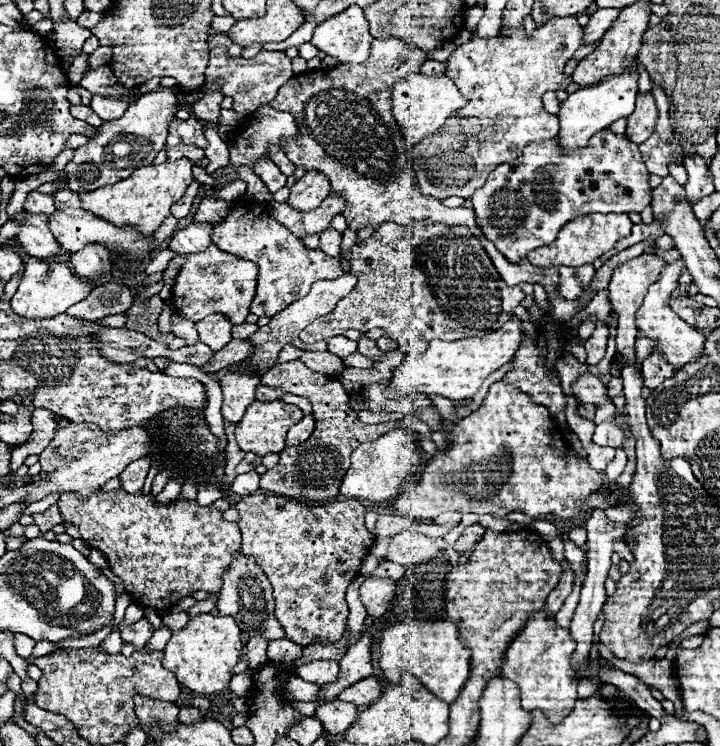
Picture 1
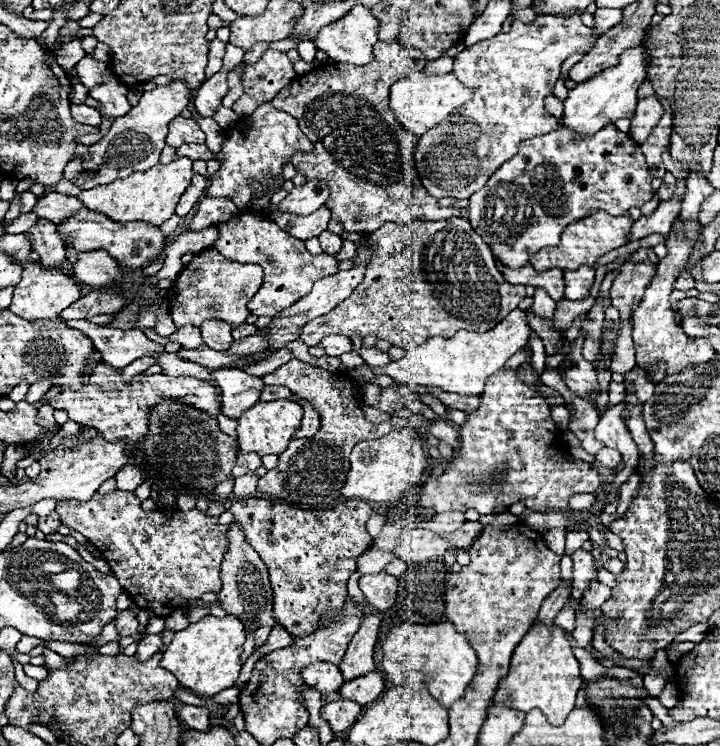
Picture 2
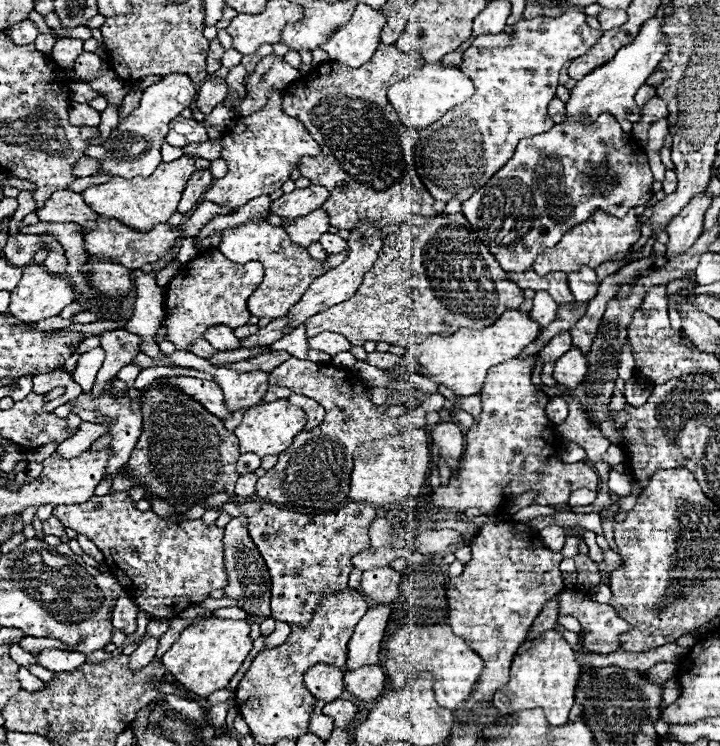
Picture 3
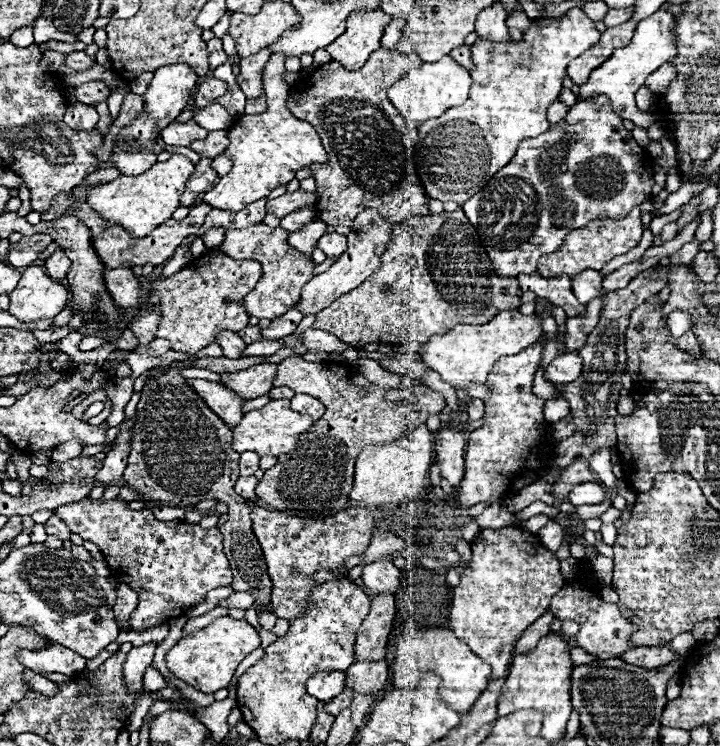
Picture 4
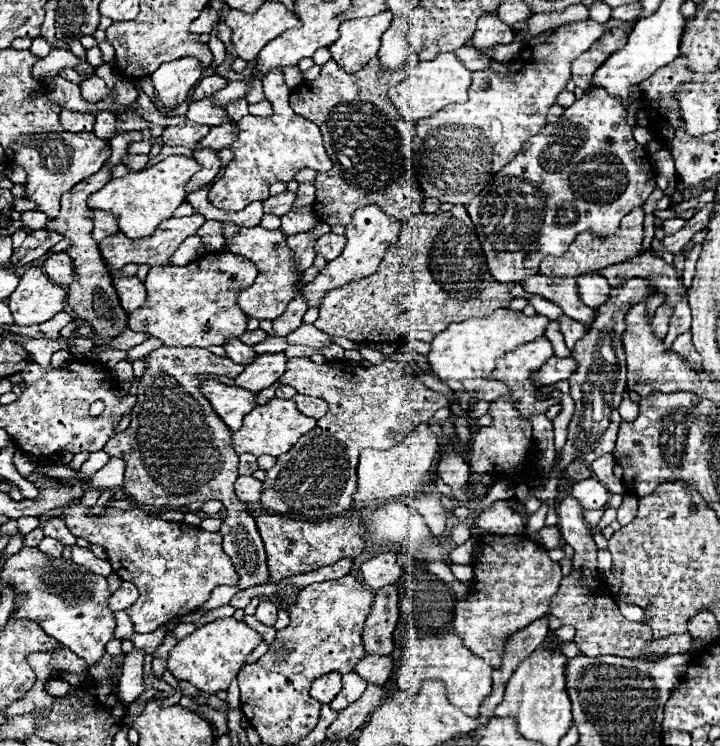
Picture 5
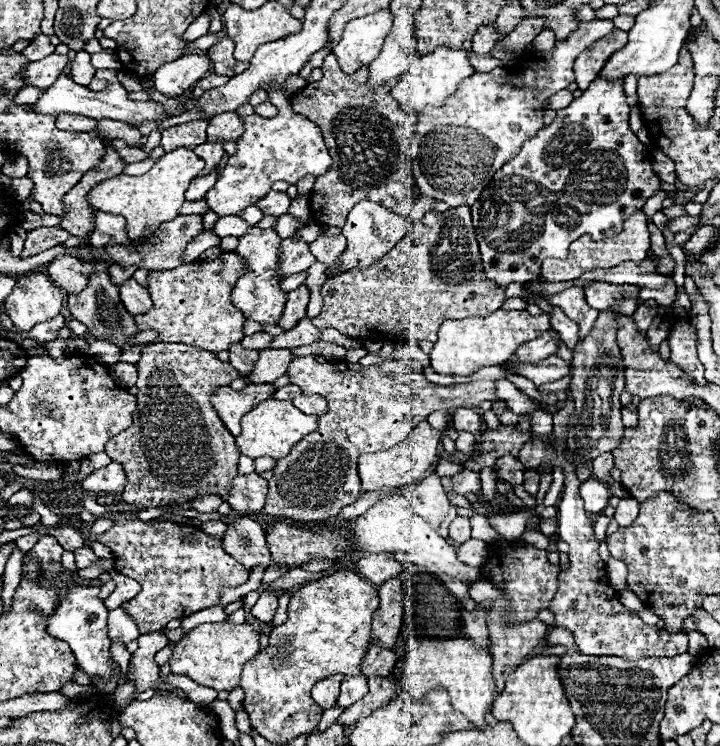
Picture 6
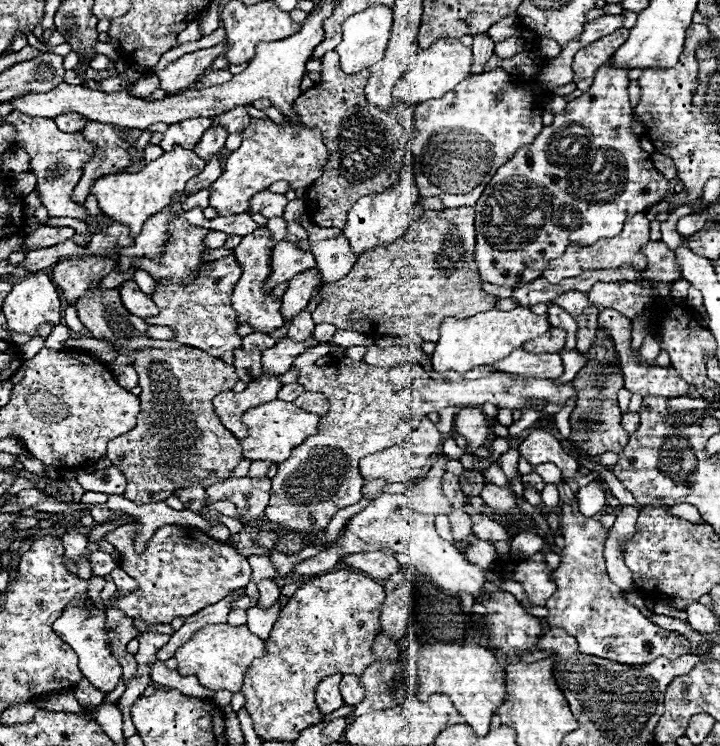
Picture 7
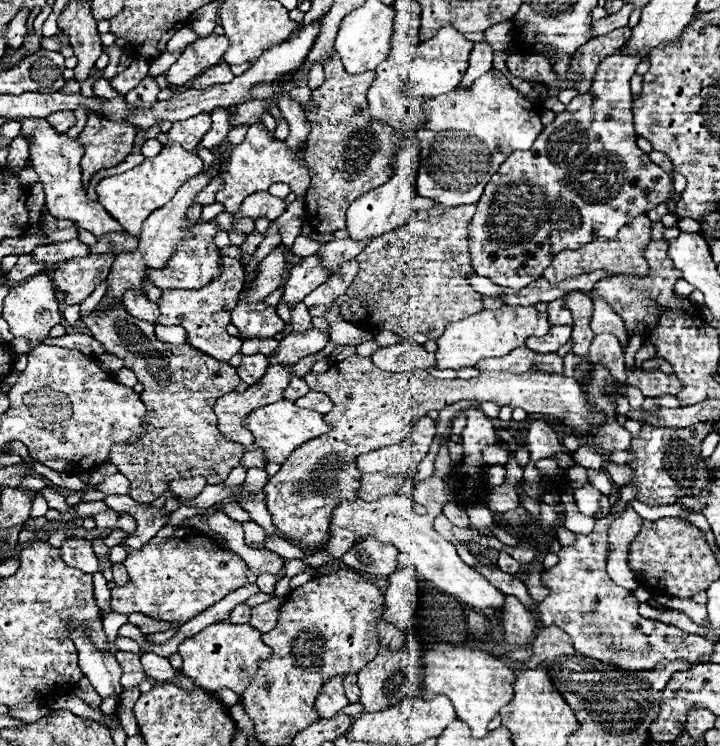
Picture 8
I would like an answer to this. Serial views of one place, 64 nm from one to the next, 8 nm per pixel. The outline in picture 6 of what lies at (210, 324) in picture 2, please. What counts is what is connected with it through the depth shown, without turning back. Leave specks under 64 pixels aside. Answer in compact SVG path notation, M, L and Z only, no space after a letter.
M240 344L230 346L228 354L230 354L230 364L240 372L240 376L246 376L252 370L254 362L258 360L258 350L248 350Z

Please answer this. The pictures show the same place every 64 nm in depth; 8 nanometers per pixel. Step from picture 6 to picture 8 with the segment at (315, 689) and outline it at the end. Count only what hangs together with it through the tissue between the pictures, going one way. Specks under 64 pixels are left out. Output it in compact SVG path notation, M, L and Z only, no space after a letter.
M334 676L332 680L328 680L320 694L316 696L316 712L320 718L334 718L344 706L348 706L348 700L344 698L344 688L342 688L342 678Z

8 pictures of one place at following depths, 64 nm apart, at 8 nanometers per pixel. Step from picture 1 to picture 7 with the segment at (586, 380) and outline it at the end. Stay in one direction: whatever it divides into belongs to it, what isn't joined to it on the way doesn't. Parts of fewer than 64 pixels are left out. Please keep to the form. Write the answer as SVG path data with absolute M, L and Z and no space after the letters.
M522 348L514 350L508 358L492 364L500 372L510 372L528 378L560 378L564 372L558 354L528 354Z

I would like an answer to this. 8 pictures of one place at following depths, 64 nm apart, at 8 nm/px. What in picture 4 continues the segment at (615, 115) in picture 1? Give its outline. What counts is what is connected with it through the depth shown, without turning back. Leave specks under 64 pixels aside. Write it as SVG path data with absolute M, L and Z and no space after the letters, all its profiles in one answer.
M668 6L658 10L658 12L654 12L652 16L644 18L636 26L632 42L628 46L624 46L624 48L618 48L612 54L612 58L608 58L602 66L592 70L592 74L586 80L586 84L580 86L580 92L576 96L578 102L582 102L584 98L598 98L600 94L604 94L610 100L610 104L616 110L616 114L620 114L620 118L632 120L636 126L650 128L656 122L656 118L652 114L640 112L636 108L634 94L636 94L636 90L640 86L644 86L644 80L654 70L658 70L664 62L670 62L676 56L676 40L674 40L674 34L672 34L672 26L674 26L674 14L668 12Z

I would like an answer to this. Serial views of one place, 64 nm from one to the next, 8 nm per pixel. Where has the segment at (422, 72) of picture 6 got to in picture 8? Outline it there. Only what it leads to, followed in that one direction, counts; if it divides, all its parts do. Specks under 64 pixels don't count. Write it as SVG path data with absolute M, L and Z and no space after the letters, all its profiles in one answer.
M452 26L442 28L432 40L422 42L418 46L414 66L410 70L408 82L404 84L404 94L412 94L420 98L434 98L434 96L452 92L462 82L462 76L466 74L466 68L470 62L470 50L472 50L472 42L468 42L464 34L456 32Z

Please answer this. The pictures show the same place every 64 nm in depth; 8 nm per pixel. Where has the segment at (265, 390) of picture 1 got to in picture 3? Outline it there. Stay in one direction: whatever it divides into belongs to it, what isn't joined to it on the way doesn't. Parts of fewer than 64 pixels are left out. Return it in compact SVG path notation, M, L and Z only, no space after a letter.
M268 386L266 394L264 394L264 402L274 402L274 400L280 400L280 398L288 398L292 394L292 390L284 388L284 386Z

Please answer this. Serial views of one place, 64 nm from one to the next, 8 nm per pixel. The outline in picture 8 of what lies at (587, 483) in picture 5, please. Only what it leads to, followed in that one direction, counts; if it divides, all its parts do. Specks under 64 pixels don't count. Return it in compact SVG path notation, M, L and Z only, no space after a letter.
M584 484L582 488L574 490L574 498L580 514L596 516L600 512L600 496L602 496L600 490L596 490L592 484Z

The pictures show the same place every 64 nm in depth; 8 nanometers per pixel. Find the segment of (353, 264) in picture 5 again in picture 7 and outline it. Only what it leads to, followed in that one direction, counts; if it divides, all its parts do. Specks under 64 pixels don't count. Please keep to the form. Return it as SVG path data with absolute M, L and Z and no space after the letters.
M410 158L404 164L402 170L402 180L398 186L388 188L386 192L378 194L378 196L364 196L358 202L354 202L354 206L348 212L348 222L344 226L344 236L350 242L350 248L356 256L376 248L376 246L388 246L392 242L396 242L396 238L404 236L404 230L408 230L412 218L410 212L414 208L414 204L418 202L418 188L414 182L414 174L412 174L412 162Z

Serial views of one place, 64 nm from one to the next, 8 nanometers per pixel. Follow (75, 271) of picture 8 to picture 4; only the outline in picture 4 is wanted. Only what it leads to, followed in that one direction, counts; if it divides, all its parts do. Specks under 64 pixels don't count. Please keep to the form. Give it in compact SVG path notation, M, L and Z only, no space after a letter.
M56 250L56 252L44 262L44 266L46 266L46 272L48 272L52 278L64 280L64 278L66 278L66 272L68 272L68 268L70 268L70 260L66 258L66 254L64 254L62 250Z

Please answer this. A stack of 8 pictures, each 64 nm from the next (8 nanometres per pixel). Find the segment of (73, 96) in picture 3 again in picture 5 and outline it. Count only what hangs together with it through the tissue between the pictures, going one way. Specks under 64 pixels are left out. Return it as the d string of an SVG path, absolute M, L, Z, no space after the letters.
M92 76L92 78L84 80L80 84L80 92L84 94L84 98L88 98L88 102L96 102L96 100L100 100L100 98L110 94L106 82L102 78L98 78L98 76Z

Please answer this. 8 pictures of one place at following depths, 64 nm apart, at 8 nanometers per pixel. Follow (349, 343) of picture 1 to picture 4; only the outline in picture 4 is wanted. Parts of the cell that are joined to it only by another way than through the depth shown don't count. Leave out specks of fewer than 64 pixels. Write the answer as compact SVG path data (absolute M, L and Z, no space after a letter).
M306 330L302 336L302 342L306 344L308 350L320 350L320 352L344 352L350 346L346 342L342 342L340 338L336 338L334 334L322 332L322 330Z

